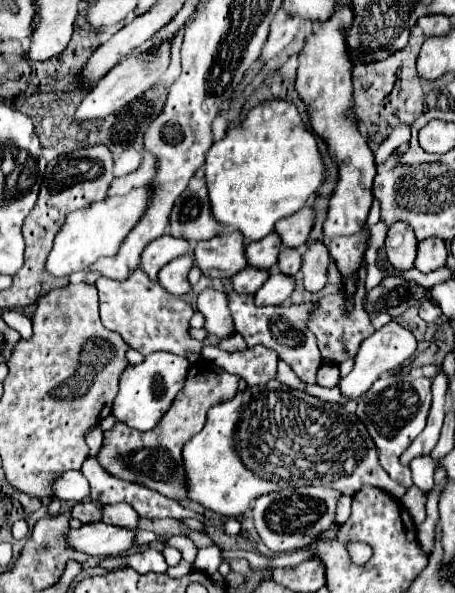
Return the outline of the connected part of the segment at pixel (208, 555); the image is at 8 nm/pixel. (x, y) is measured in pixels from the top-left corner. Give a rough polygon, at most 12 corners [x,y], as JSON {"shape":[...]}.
{"shape":[[202,547],[194,567],[212,577],[222,563],[220,547]]}

